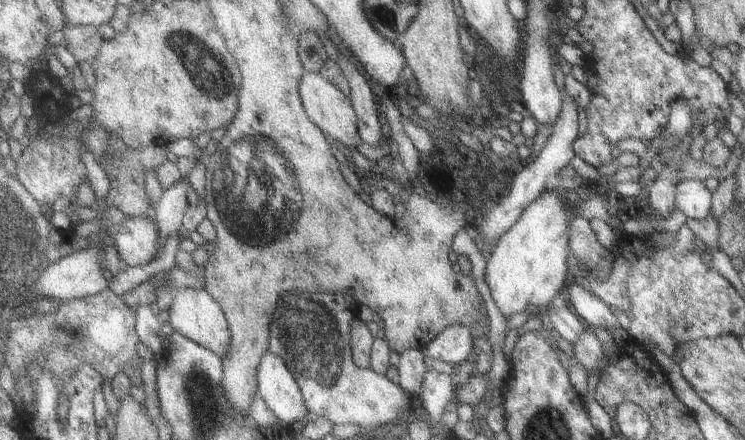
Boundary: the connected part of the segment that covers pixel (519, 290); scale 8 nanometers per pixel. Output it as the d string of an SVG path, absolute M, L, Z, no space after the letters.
M545 190L522 212L518 221L498 238L487 258L485 282L490 297L498 311L506 318L514 314L540 311L562 291L569 271L566 258L569 253L569 221L575 216L567 207L565 198L559 198L560 192Z

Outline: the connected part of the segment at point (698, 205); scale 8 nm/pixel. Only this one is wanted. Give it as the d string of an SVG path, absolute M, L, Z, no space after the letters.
M680 180L674 208L682 211L687 218L704 219L711 212L713 198L714 194L702 180Z

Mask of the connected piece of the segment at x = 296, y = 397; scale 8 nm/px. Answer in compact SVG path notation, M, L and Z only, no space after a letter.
M267 352L258 366L258 396L278 421L298 424L308 410L291 373L284 360Z

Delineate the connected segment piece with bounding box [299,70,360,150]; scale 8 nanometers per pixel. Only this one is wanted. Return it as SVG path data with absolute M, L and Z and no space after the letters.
M306 71L302 74L300 82L300 96L304 111L309 120L318 126L318 129L328 134L329 140L336 139L346 148L353 146L357 150L360 138L357 134L356 116L351 106L351 101L334 84L327 82L320 74Z

